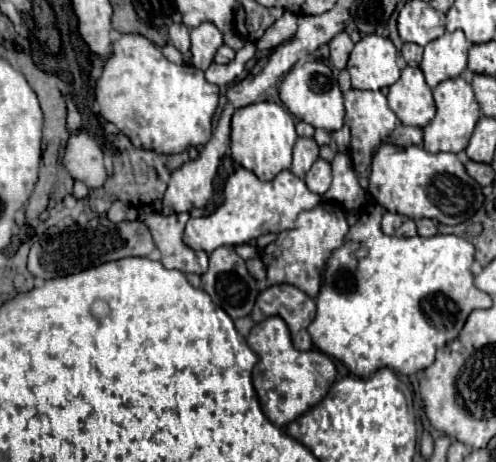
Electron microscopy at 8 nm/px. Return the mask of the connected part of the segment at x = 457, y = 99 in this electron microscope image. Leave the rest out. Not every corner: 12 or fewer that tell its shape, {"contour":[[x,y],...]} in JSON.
{"contour":[[462,77],[434,89],[436,117],[422,129],[430,153],[466,149],[480,119]]}

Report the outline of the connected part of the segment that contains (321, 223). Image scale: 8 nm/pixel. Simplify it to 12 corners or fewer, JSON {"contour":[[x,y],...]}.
{"contour":[[340,207],[302,211],[260,251],[268,285],[318,297],[322,269],[342,247]]}

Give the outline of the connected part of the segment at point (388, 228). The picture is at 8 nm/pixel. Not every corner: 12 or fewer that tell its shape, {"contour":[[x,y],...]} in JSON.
{"contour":[[384,213],[382,231],[394,235],[404,219],[398,213]]}

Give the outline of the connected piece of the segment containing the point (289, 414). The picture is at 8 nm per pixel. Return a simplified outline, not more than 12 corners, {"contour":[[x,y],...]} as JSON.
{"contour":[[282,317],[256,323],[252,383],[276,427],[336,379],[318,349],[294,349]]}

